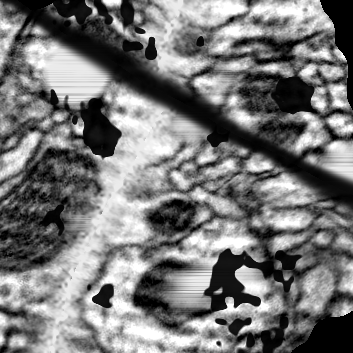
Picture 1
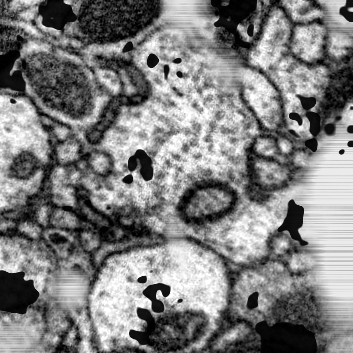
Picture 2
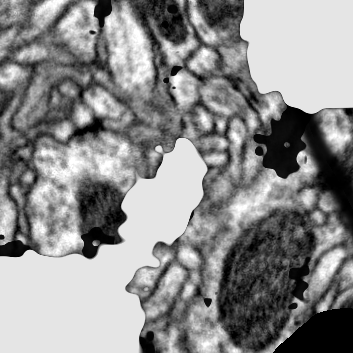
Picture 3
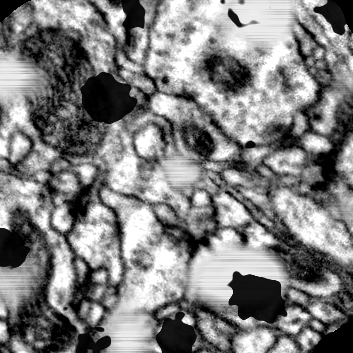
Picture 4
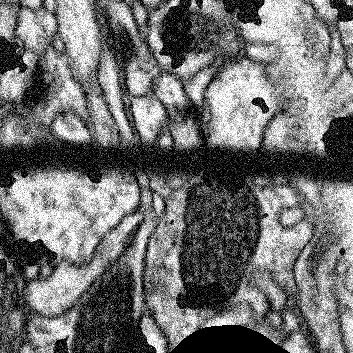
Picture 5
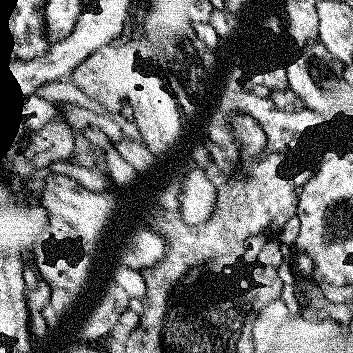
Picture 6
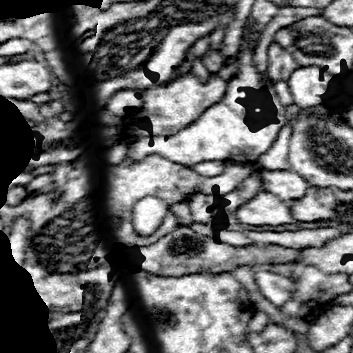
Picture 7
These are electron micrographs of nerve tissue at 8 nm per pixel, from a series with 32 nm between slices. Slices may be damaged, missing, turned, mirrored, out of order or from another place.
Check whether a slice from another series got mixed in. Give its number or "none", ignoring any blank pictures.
2

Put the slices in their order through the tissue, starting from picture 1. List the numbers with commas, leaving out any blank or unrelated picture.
1, 6, 3, 4, 7, 5

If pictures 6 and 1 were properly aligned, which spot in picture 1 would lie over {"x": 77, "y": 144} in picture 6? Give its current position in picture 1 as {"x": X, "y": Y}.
{"x": 317, "y": 260}

